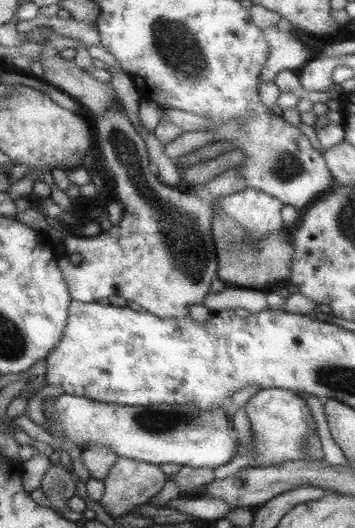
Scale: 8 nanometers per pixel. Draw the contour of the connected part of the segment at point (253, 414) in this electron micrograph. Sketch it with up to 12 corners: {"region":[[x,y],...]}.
{"region":[[261,389],[248,400],[254,459],[239,448],[214,469],[225,479],[244,468],[306,456],[316,428],[305,397]]}

